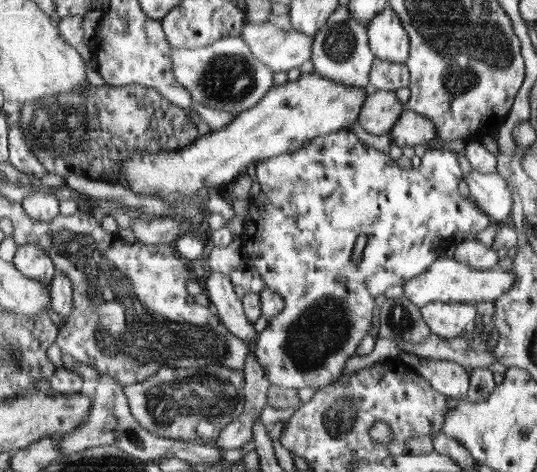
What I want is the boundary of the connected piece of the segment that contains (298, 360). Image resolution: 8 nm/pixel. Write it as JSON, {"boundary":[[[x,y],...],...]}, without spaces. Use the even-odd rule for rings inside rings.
{"boundary":[[[347,129],[315,138],[312,142],[306,143],[300,150],[272,157],[255,165],[256,177],[261,190],[256,197],[249,198],[251,205],[249,205],[249,215],[245,219],[247,229],[245,228],[242,236],[245,243],[243,249],[247,264],[259,273],[266,283],[266,288],[284,297],[286,304],[284,311],[259,333],[259,338],[255,343],[255,348],[253,348],[272,385],[285,389],[311,388],[319,391],[334,384],[335,381],[342,377],[347,361],[355,355],[359,343],[369,335],[369,331],[373,327],[373,315],[375,315],[377,297],[379,295],[384,297],[393,287],[402,288],[411,279],[416,278],[417,275],[424,274],[437,261],[437,255],[443,253],[443,249],[445,249],[445,243],[439,243],[439,241],[449,239],[457,231],[459,233],[475,234],[487,227],[490,221],[488,215],[485,215],[469,198],[462,197],[457,190],[457,183],[462,179],[457,164],[457,155],[457,152],[449,149],[440,147],[426,148],[423,156],[420,157],[420,164],[417,168],[401,169],[391,154],[363,143],[355,132]],[[361,235],[367,236],[366,246],[360,262],[353,264],[351,255],[353,255],[353,249],[355,249],[357,239]]]}

